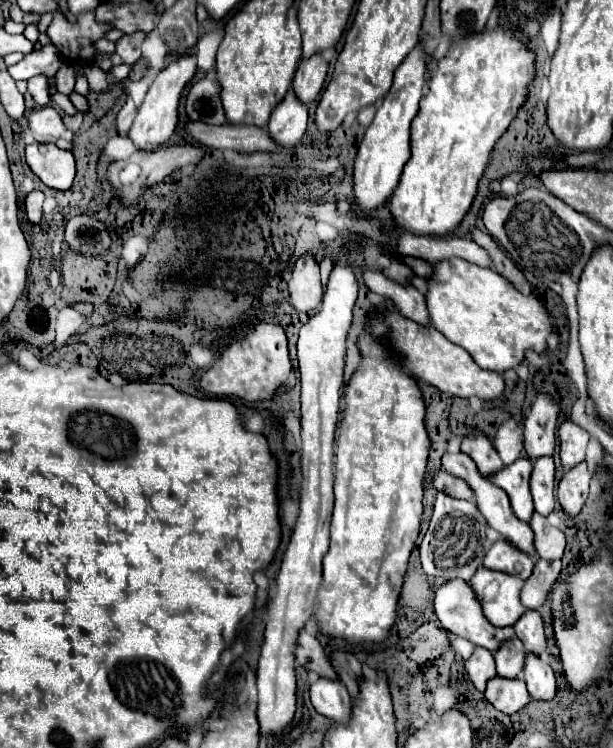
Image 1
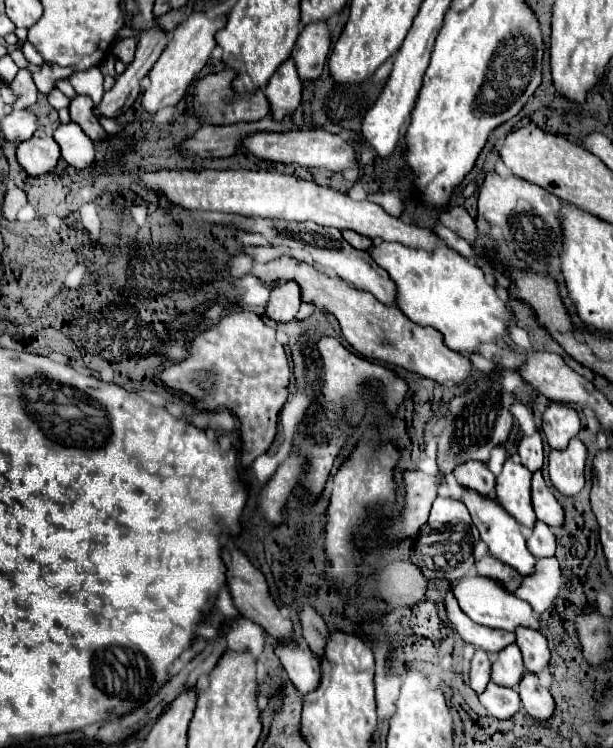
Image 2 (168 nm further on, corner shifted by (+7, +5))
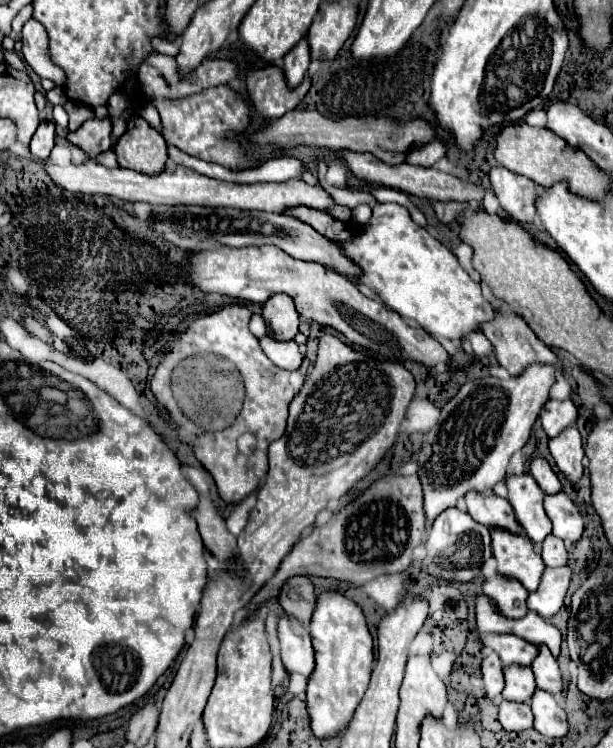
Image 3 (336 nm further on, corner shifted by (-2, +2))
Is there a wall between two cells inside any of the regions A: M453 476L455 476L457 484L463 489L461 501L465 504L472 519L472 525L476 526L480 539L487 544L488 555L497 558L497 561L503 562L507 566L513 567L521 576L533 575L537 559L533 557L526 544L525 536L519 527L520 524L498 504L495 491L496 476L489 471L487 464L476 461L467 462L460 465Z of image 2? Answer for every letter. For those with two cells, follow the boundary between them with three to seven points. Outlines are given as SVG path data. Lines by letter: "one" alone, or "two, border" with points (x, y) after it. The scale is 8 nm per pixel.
A: two, border (463, 489), (466, 488), (480, 496), (496, 501)

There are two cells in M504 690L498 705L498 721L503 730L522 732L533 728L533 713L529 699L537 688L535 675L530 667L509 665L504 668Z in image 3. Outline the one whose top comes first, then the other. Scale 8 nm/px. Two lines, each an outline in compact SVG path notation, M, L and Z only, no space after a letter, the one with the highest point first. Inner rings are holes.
M509 665L509 668L504 668L503 674L505 686L501 698L507 701L529 702L537 688L531 668L523 665Z
M501 698L498 705L498 721L503 730L510 732L533 728L533 713L529 702L507 701Z

